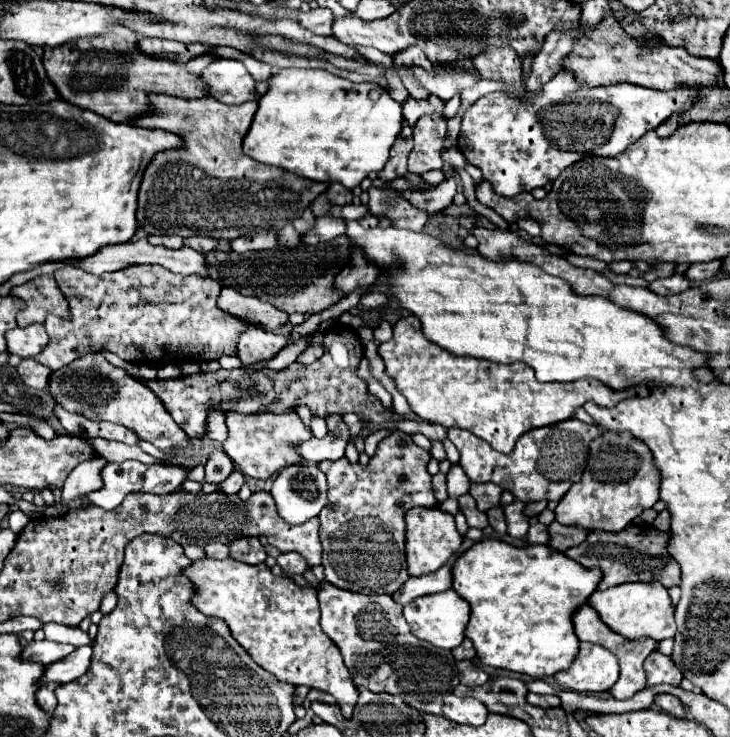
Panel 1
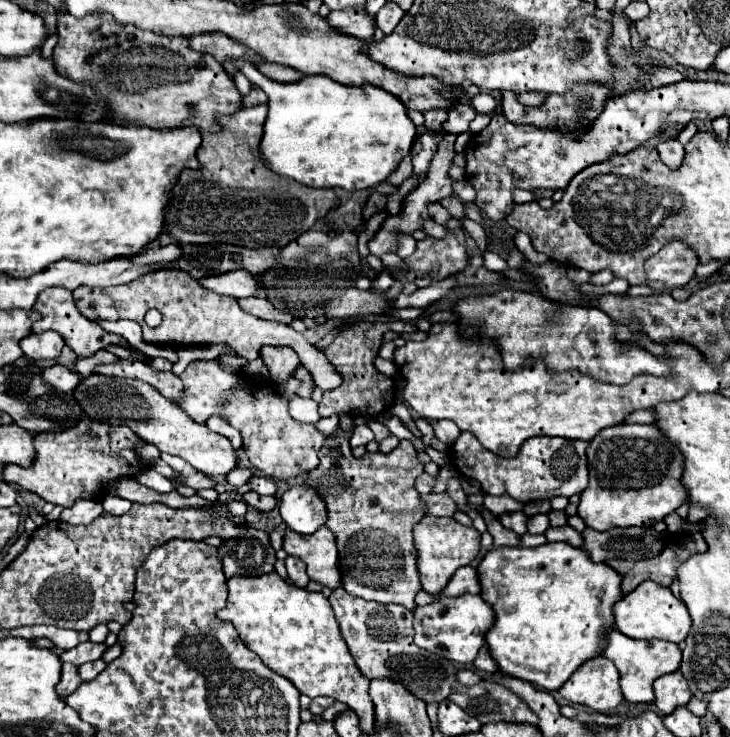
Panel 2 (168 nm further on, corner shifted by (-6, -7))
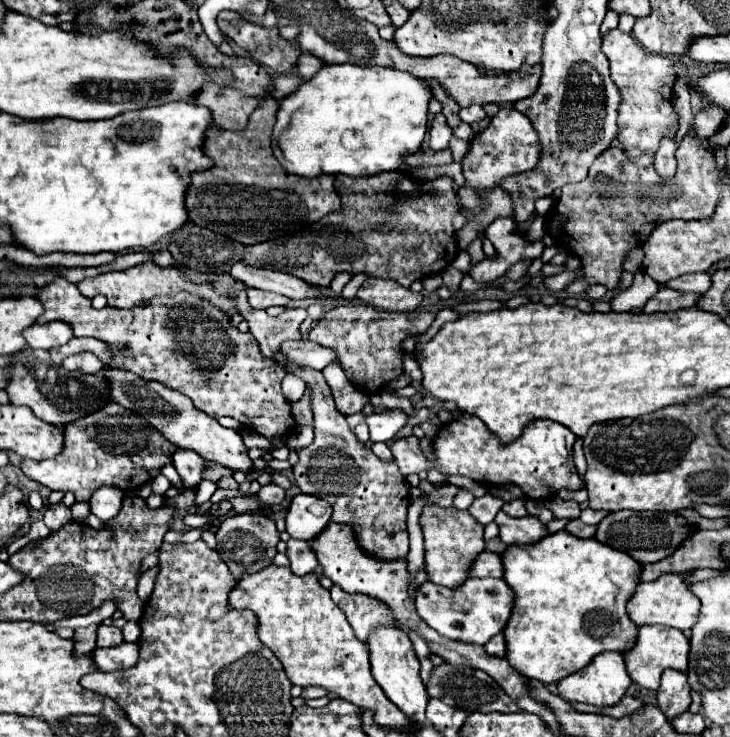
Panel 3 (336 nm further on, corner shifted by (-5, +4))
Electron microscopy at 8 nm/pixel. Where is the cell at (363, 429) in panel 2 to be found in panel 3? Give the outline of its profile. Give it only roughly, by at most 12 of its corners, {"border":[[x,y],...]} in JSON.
{"border":[[401,409],[365,419],[371,441],[393,439],[405,425]]}

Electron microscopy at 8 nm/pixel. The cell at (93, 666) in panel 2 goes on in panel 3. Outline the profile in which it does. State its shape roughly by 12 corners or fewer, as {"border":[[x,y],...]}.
{"border":[[121,643],[93,649],[101,671],[129,669],[137,663],[139,645]]}

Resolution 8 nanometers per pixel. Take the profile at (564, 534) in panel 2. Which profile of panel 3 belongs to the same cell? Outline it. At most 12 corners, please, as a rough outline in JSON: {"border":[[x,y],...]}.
{"border":[[581,519],[567,523],[567,531],[575,537],[593,537],[595,527]]}

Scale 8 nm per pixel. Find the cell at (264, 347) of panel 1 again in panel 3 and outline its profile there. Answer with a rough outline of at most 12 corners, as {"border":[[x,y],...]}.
{"border":[[285,341],[281,355],[293,365],[323,371],[337,359],[313,341]]}

